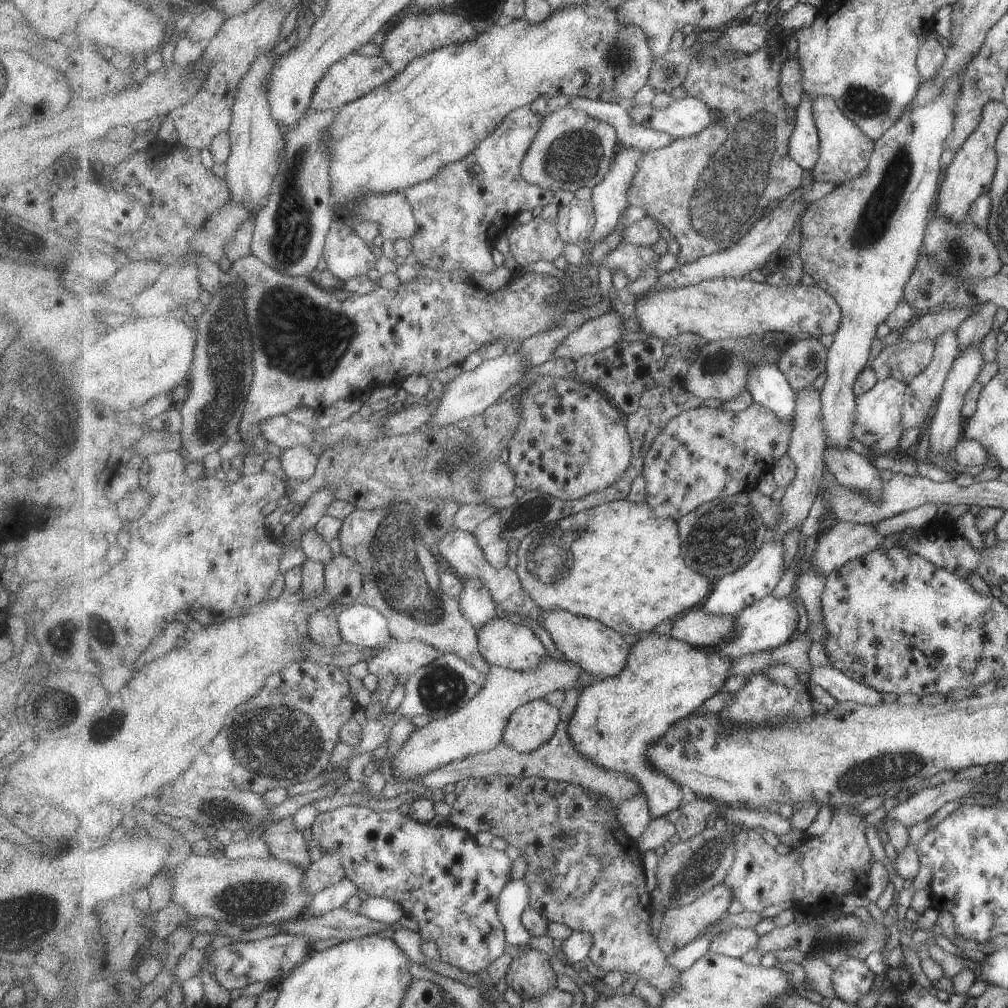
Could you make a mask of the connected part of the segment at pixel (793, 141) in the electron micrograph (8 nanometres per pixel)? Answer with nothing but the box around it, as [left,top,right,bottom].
[790,92,822,171]

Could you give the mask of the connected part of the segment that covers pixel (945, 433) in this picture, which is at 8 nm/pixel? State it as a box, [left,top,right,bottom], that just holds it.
[928,344,984,456]

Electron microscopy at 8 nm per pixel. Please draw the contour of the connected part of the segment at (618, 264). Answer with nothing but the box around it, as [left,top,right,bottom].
[598,243,659,281]

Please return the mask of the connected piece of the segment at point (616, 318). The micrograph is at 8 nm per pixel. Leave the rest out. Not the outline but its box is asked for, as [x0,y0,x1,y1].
[551,311,625,362]

